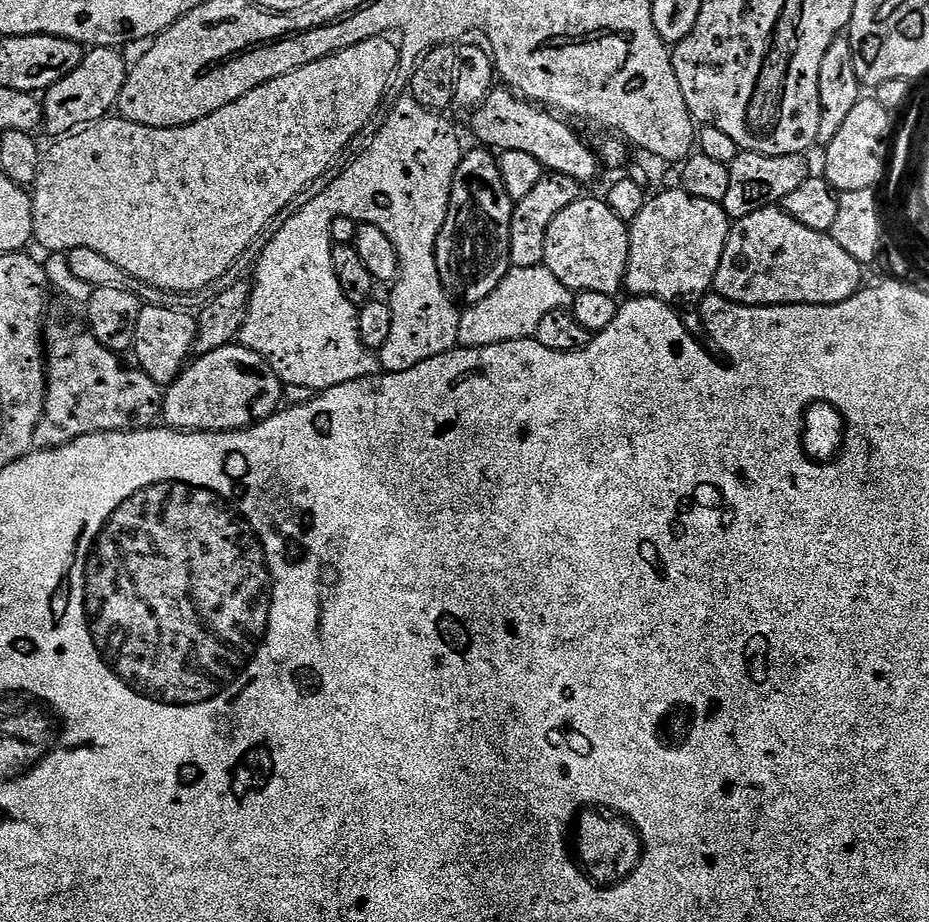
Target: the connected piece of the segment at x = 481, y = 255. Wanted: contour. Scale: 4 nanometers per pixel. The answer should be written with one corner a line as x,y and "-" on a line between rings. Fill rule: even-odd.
465,151
454,170
448,217
438,234
436,261
442,286
457,305
482,302
512,267
510,222
514,202
506,194
499,159
491,151

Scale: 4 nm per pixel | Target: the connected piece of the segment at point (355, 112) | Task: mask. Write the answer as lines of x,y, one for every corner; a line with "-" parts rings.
387,35
375,36
340,52
332,52
320,60
290,70
265,84
259,84
254,90
250,90
250,94
242,94
238,102
230,102
230,106
222,106
222,110
214,110
214,114
181,128
151,128
123,118
105,118
59,137
43,153
38,178
30,188
34,218
32,235
35,243
40,243
48,252
60,254
79,248
98,250
102,258
110,258
114,266
126,270
126,274
130,274
135,280
141,280
143,284
159,288
161,292
200,292
203,288
210,287
239,262
240,255
264,231
269,231
268,223
271,225
279,212
288,212
291,209
291,204
343,154
344,147
371,122
372,115
379,110
380,103
384,100
384,91
400,64
400,52
388,40
391,39

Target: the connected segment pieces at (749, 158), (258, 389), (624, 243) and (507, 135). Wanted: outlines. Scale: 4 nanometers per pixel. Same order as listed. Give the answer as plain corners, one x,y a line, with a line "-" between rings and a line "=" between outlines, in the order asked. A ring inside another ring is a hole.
741,151
740,156
730,160
730,186
726,189
724,212
733,221
754,214
763,208
781,203
788,194
793,193
802,182
810,177
808,156
804,154
782,154
781,156
763,156
757,152
=
239,342
210,350
210,354
196,356
181,372
174,383
167,385
162,396
162,420
169,428
182,432
233,432
248,428
251,424
270,418
281,407
280,391
282,385
278,374
254,350
245,348
=
603,199
576,200
566,210
562,210
550,222
550,230
546,234
546,254
544,255
544,267
558,278
558,282
571,288
573,293
585,292
586,290
598,290
598,294
610,294
616,296
624,288
624,275
628,269
628,233
629,225
=
493,87
492,92
477,106
471,116
472,132
484,143
481,145
485,149
500,152
522,150
526,154
534,154
534,158
538,158
540,165
547,171
566,174
581,182
587,182
596,176
596,153
576,137
575,130
570,125
563,124
559,115
525,100
523,96
507,87

